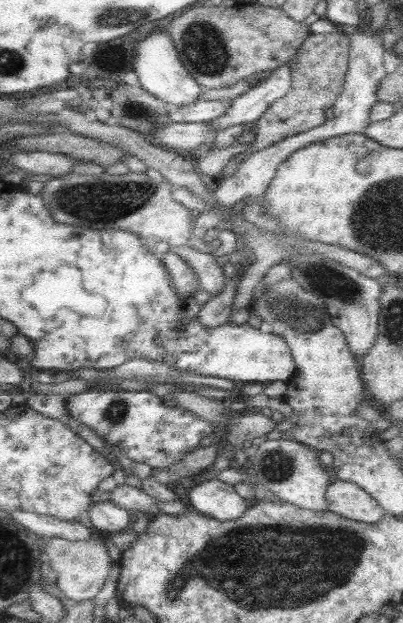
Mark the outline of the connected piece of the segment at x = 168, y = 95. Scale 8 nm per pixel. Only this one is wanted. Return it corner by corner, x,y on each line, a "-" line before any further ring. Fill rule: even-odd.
154,32
136,44
136,56
133,58
131,70
136,74
142,90
172,107
192,104
203,92
193,75
182,68
174,46
164,32

